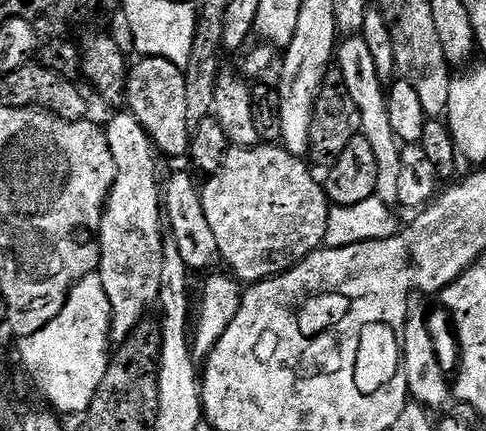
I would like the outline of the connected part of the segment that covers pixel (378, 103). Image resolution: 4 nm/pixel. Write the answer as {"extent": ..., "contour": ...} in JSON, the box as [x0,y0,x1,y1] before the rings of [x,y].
{"extent":[337,34,401,206],"contour":[[[355,34],[338,45],[337,48],[337,71],[343,75],[343,84],[349,90],[349,95],[353,97],[353,102],[357,102],[357,110],[361,110],[362,136],[369,142],[369,147],[373,150],[373,158],[377,158],[377,186],[375,195],[381,198],[381,202],[392,206],[398,205],[397,182],[401,175],[401,154],[399,153],[401,141],[393,130],[393,122],[389,122],[389,110],[387,109],[387,92],[385,91],[385,81],[377,74],[377,66],[373,63],[373,54],[369,46],[363,40],[362,35]]]}

